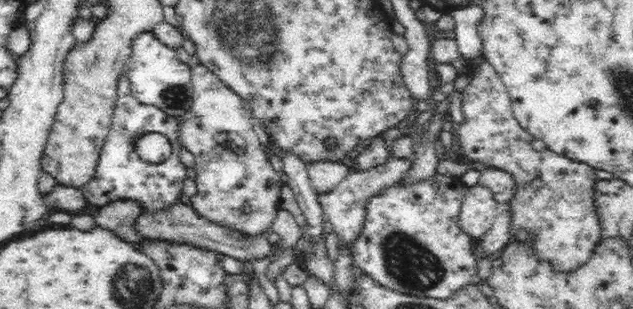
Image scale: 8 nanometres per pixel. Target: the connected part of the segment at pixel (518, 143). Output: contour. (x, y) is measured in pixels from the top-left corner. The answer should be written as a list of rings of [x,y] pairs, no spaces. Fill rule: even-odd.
[[[482,57],[479,64],[470,64],[468,86],[462,91],[463,120],[454,125],[454,139],[457,141],[458,152],[470,161],[484,163],[509,173],[516,187],[514,198],[508,201],[510,211],[510,243],[519,243],[528,254],[542,262],[550,263],[552,272],[571,273],[587,265],[595,255],[596,245],[603,239],[603,223],[597,211],[596,167],[566,156],[560,156],[548,148],[536,151],[532,147],[534,137],[524,129],[511,107],[511,98],[507,89],[496,72],[494,66]]]

